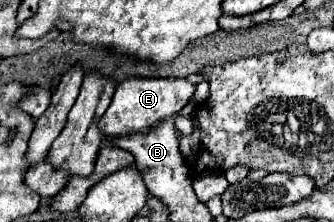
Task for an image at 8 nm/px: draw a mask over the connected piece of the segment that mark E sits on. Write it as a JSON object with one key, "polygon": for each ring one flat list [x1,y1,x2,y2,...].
{"polygon":[[126,78,116,88,112,104,98,126,104,136,128,136,144,128,152,128,156,122,180,112,194,92,196,86,184,78]]}

